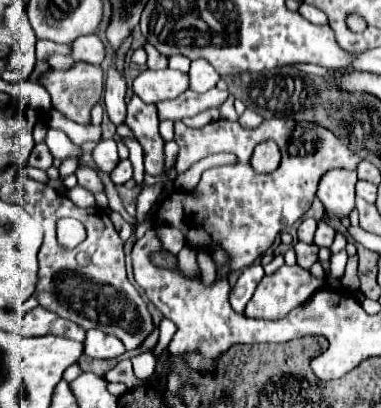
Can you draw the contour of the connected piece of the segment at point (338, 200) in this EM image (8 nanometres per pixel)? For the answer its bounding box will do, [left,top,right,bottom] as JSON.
[317,170,357,220]

